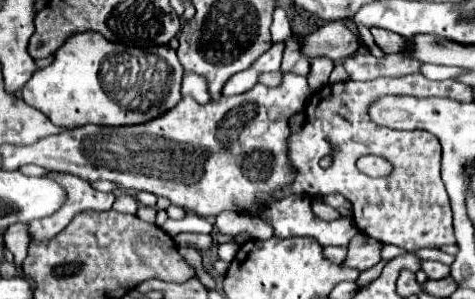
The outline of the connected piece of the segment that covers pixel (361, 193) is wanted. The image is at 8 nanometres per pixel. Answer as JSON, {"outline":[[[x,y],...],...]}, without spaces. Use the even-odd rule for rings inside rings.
{"outline":[[[420,73],[404,75],[404,77],[386,77],[386,79],[374,79],[374,81],[342,81],[334,85],[324,85],[318,89],[308,105],[306,105],[306,125],[298,135],[290,135],[288,149],[290,149],[290,161],[294,161],[294,167],[298,171],[296,181],[286,187],[286,191],[280,191],[278,197],[288,193],[302,193],[302,195],[330,195],[330,193],[342,193],[352,203],[354,223],[360,233],[370,235],[382,243],[398,245],[406,251],[418,251],[424,247],[438,247],[438,245],[456,245],[454,229],[452,229],[452,211],[448,193],[444,189],[444,183],[440,179],[440,143],[427,131],[396,131],[382,125],[376,125],[370,115],[370,103],[374,103],[382,95],[412,95],[412,97],[450,97],[450,93],[456,93],[454,89],[448,89],[452,79],[448,81],[428,81]],[[330,155],[332,165],[328,169],[322,169],[318,161]],[[362,155],[378,155],[388,159],[394,165],[394,171],[388,179],[372,179],[358,171],[356,161]]]}

